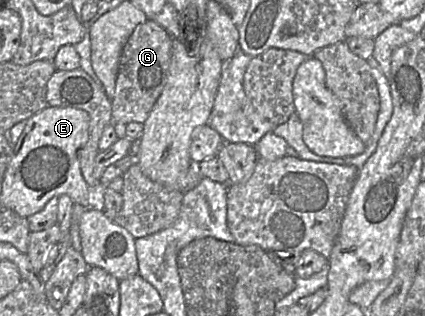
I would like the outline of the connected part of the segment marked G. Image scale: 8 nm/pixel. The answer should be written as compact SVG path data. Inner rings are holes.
M155 21L136 26L125 43L119 61L112 105L112 120L122 124L144 123L166 84L173 38Z

